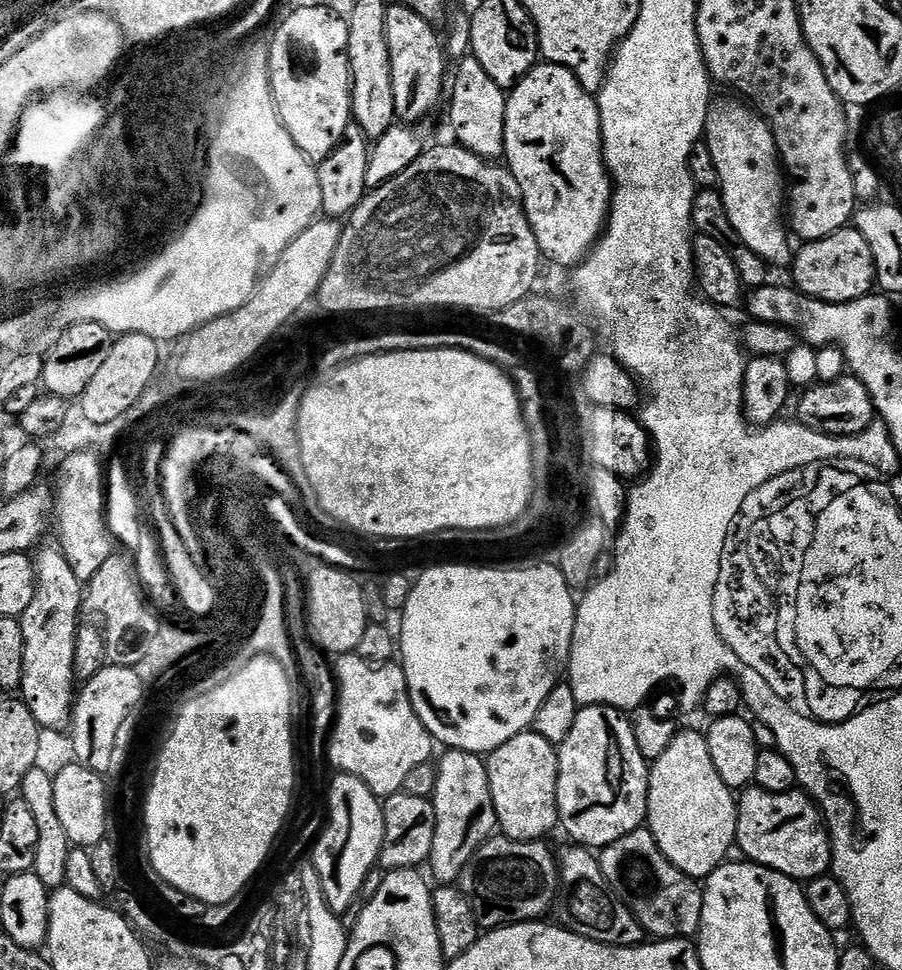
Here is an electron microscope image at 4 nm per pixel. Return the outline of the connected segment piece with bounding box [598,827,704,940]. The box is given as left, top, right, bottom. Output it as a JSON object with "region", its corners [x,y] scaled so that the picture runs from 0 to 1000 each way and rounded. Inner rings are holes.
{"region":[[[717,853],[694,860],[694,864],[669,875],[663,886],[672,905],[722,966],[757,969],[775,962],[780,933],[777,912],[768,904],[752,897],[752,893],[747,893],[747,889],[734,880],[725,860]]]}

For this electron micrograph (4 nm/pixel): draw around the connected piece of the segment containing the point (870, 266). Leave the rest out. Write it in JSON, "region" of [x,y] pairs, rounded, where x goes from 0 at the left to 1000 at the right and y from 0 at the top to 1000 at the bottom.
{"region":[[[947,233],[920,241],[910,247],[897,247],[891,257],[881,261],[876,279],[881,296],[892,305],[915,309],[921,313],[937,313],[957,305],[968,304],[972,296],[971,270],[965,258],[965,249]]]}

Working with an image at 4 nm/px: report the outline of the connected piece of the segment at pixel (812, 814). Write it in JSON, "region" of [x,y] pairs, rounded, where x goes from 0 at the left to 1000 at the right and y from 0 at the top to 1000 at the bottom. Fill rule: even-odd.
{"region":[[[834,810],[822,815],[818,821],[818,852],[816,870],[826,878],[835,891],[844,891],[854,897],[863,897],[877,907],[895,909],[915,902],[922,893],[922,860],[909,835],[909,830],[890,814],[879,814],[858,819]]]}

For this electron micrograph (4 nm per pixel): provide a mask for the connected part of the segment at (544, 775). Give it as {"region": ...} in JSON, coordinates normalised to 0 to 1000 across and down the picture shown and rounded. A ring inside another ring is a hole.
{"region":[[[593,753],[575,755],[573,759],[565,761],[565,765],[547,773],[540,780],[539,787],[545,822],[550,831],[552,854],[562,865],[599,868],[604,865],[603,861],[606,858],[619,854],[621,844],[621,780],[618,768],[601,761],[601,757],[596,757]]]}

